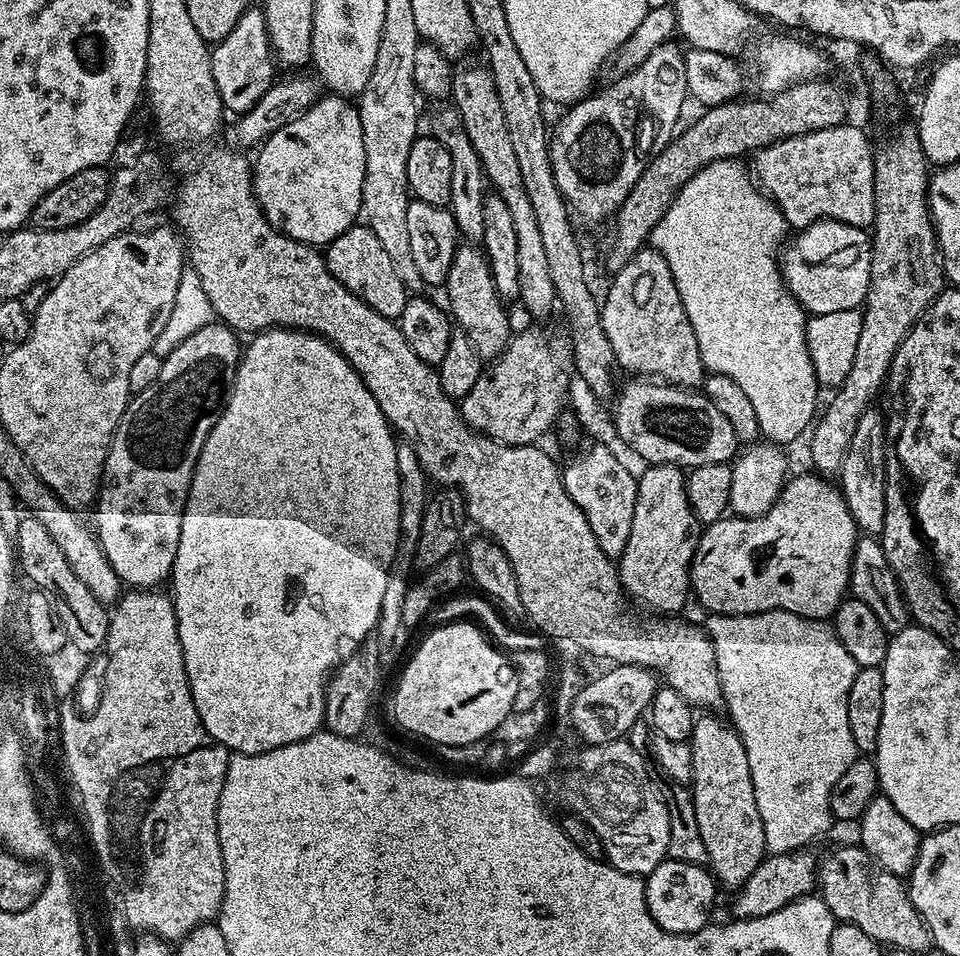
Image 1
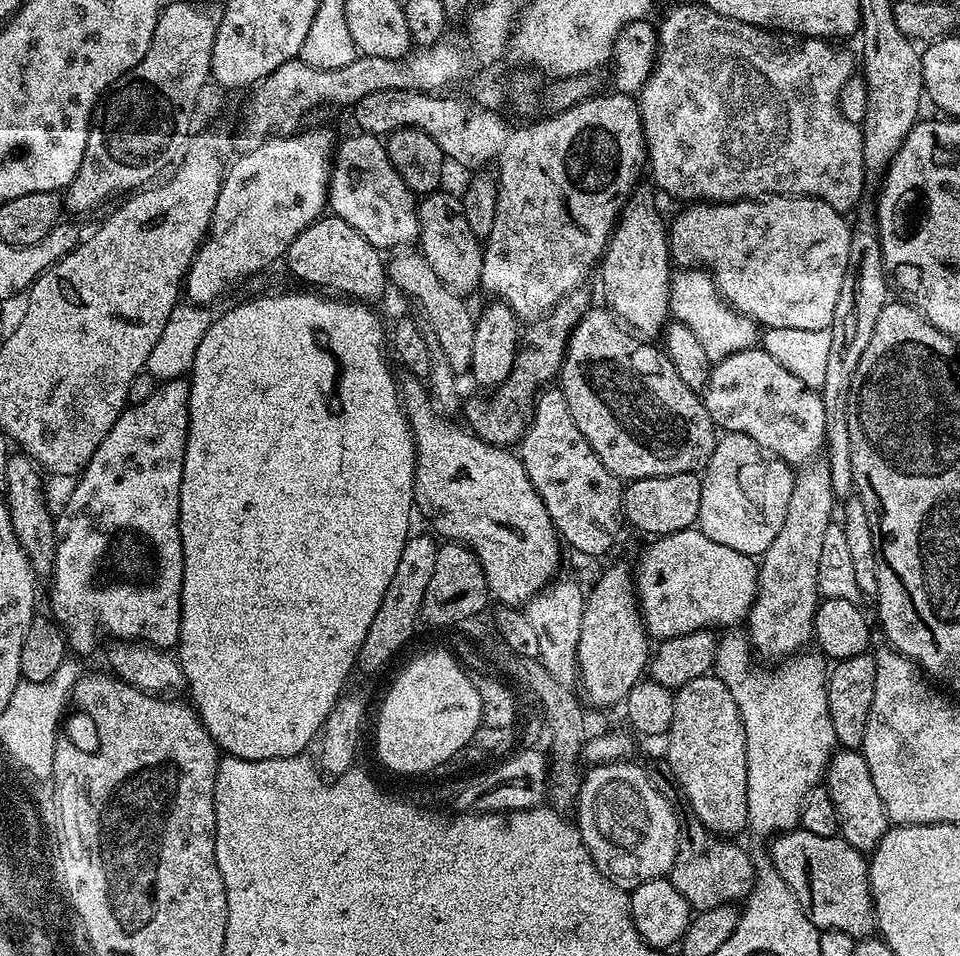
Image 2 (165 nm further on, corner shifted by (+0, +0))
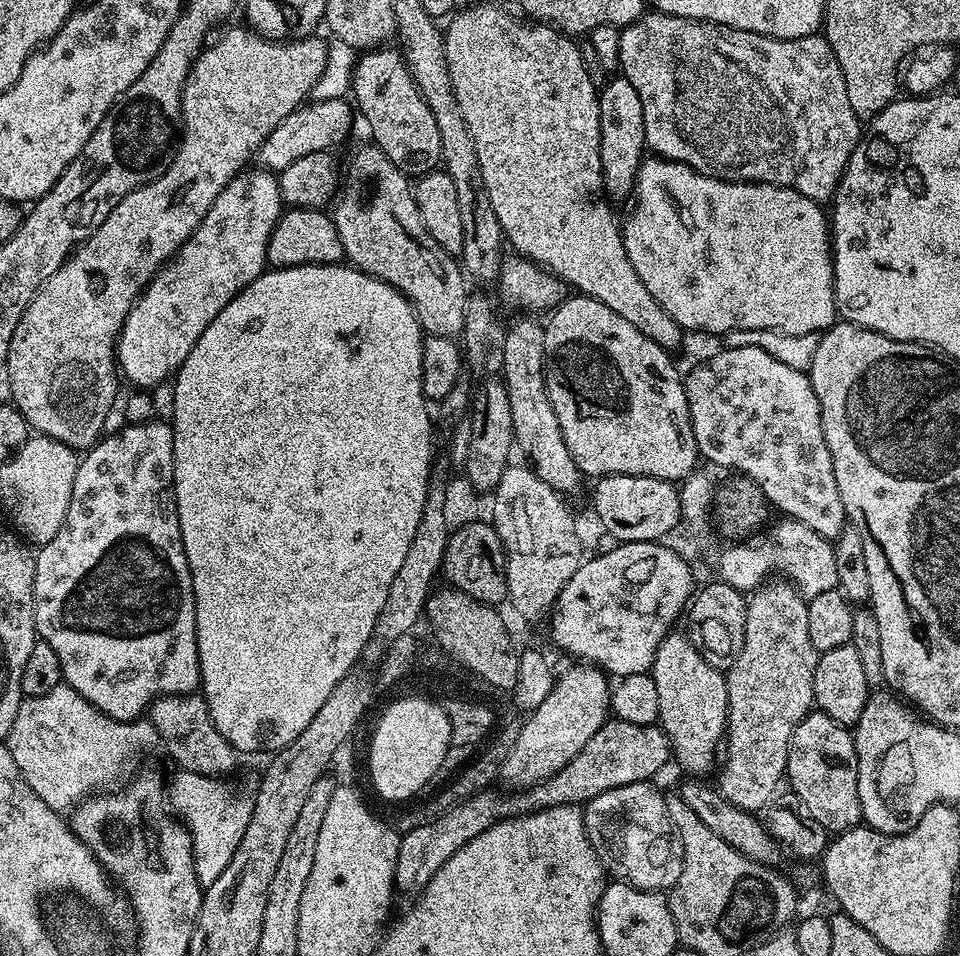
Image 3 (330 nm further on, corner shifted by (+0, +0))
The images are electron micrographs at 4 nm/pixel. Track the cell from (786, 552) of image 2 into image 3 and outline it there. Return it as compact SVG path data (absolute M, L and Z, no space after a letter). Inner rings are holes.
M783 578L769 579L755 589L747 601L746 638L742 642L742 654L738 654L734 666L726 672L728 727L722 741L723 756L718 764L718 791L735 807L756 814L776 796L776 787L782 784L788 770L788 747L794 730L798 722L813 711L814 666L818 653L814 642L810 642L808 601L793 584Z

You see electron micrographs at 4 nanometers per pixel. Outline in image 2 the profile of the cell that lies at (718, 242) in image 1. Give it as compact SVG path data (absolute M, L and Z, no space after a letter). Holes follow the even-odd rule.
M699 267L685 268L673 275L670 316L675 323L690 326L694 338L698 338L698 342L704 347L706 354L713 362L726 358L735 352L757 347L758 325L756 321L736 311L720 295L711 275Z

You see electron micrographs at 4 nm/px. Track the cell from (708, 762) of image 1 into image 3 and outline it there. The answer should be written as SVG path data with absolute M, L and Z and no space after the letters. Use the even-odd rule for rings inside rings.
M673 630L658 646L650 674L658 690L658 723L668 735L675 763L680 763L693 777L703 777L703 772L711 768L713 771L728 727L728 681L725 673L710 666L683 631Z

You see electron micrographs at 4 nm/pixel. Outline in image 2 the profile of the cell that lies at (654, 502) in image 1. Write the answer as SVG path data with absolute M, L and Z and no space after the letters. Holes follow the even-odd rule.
M624 564L608 568L596 580L592 592L587 593L582 610L582 634L579 638L576 667L579 687L584 687L582 696L589 705L596 708L608 708L611 704L619 705L630 694L630 690L645 675L650 659L650 637L644 626L638 603L638 593L634 587L634 576Z

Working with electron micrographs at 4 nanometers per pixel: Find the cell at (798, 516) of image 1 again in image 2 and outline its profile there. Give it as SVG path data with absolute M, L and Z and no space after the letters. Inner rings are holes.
M696 526L651 543L640 560L640 569L634 572L634 587L649 637L669 640L703 628L728 630L747 621L756 597L758 564L753 557L714 542Z

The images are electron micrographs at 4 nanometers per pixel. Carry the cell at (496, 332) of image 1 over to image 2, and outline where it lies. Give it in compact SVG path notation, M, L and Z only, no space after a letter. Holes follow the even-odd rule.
M445 190L429 192L419 201L420 239L419 251L424 253L426 262L434 266L434 274L453 292L469 294L480 288L484 249L481 237L476 236L467 222L464 201L459 195L451 196Z

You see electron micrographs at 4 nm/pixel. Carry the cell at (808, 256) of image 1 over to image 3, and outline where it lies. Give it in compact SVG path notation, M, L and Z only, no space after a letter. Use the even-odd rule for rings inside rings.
M648 158L640 165L638 174L636 175L636 186L634 189L634 199L631 201L632 209L628 212L628 217L622 220L622 235L624 237L624 245L626 246L626 254L630 258L630 266L634 266L638 278L642 278L642 286L646 286L646 290L650 290L650 294L654 297L654 302L658 302L658 306L662 306L662 310L666 310L666 314L670 314L674 318L674 322L678 322L681 328L692 332L717 332L723 334L733 332L741 328L742 330L774 330L775 332L785 332L786 334L810 334L811 332L823 333L825 330L837 323L838 313L836 310L836 299L834 298L834 270L832 269L832 242L830 239L830 220L817 201L806 198L802 194L795 192L793 188L780 188L777 184L754 184L751 182L729 182L727 180L719 180L713 176L707 176L701 172L696 172L690 166L679 164L677 160L666 160L663 158Z

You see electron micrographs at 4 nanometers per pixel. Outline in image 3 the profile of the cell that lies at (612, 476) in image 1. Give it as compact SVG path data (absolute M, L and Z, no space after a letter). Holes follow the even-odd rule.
M520 314L508 324L504 332L504 345L498 348L500 364L504 367L502 379L510 398L510 414L515 443L529 456L532 471L555 492L569 494L580 488L582 473L574 462L562 438L562 426L550 406L548 391L544 385L544 324L535 315Z

